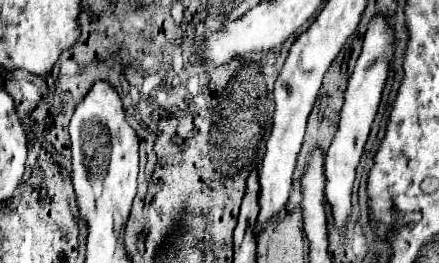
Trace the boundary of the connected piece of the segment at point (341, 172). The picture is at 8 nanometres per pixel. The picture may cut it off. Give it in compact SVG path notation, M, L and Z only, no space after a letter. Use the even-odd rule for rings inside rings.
M376 16L366 32L364 38L364 48L362 54L350 74L348 80L348 88L344 92L344 106L340 110L340 122L338 122L338 130L336 136L326 152L326 200L332 206L332 216L336 226L344 226L350 214L350 192L352 192L352 182L354 182L354 174L356 174L356 166L358 160L364 152L364 144L368 140L370 134L370 126L372 120L376 116L378 104L380 104L380 94L382 88L386 84L388 78L388 68L392 62L392 54L394 54L394 38L390 34L390 18L384 16Z

